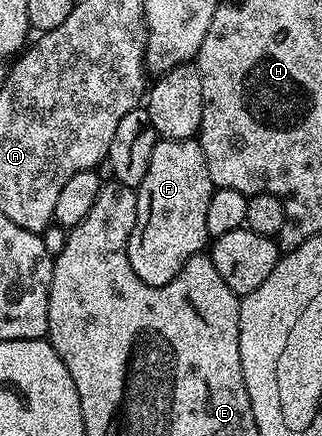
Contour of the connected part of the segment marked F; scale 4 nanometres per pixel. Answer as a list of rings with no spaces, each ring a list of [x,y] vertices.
[[[159,138],[156,149],[152,149],[152,161],[148,161],[148,173],[144,173],[144,181],[136,190],[136,221],[128,237],[128,261],[140,281],[163,287],[208,243],[208,201],[212,201],[216,188],[208,177],[197,138]]]

